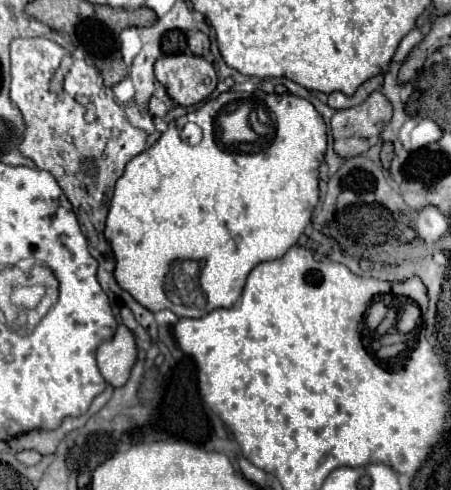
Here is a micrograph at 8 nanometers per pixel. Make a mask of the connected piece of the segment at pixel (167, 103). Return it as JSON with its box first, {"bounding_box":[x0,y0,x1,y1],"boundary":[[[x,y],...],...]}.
{"bounding_box":[149,93,173,117],"boundary":[[[155,93],[155,95],[149,99],[149,113],[151,113],[153,117],[165,117],[171,107],[173,107],[173,101],[171,101],[165,93]]]}

